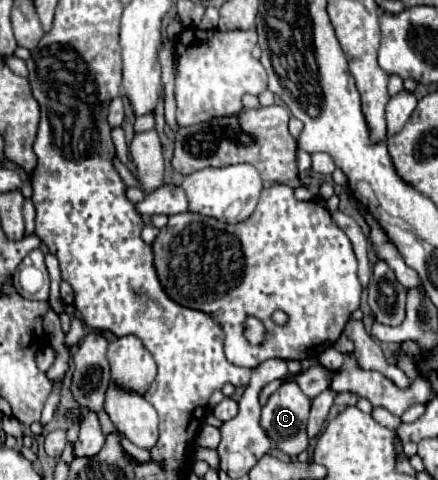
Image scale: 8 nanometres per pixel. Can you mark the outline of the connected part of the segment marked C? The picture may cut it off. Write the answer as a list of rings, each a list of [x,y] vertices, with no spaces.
[[[288,381],[262,407],[260,425],[282,453],[294,457],[308,447],[308,411],[310,399],[302,395],[296,383]]]

